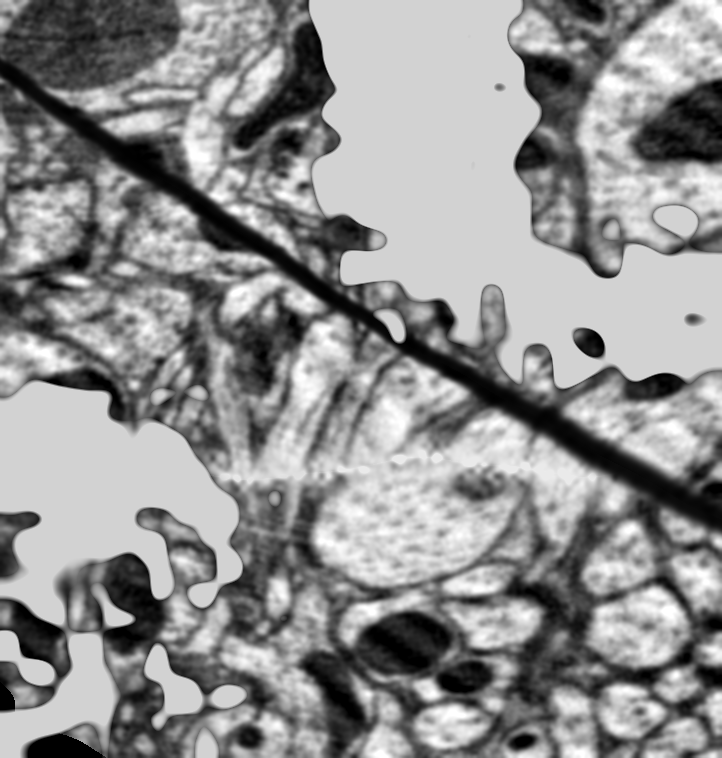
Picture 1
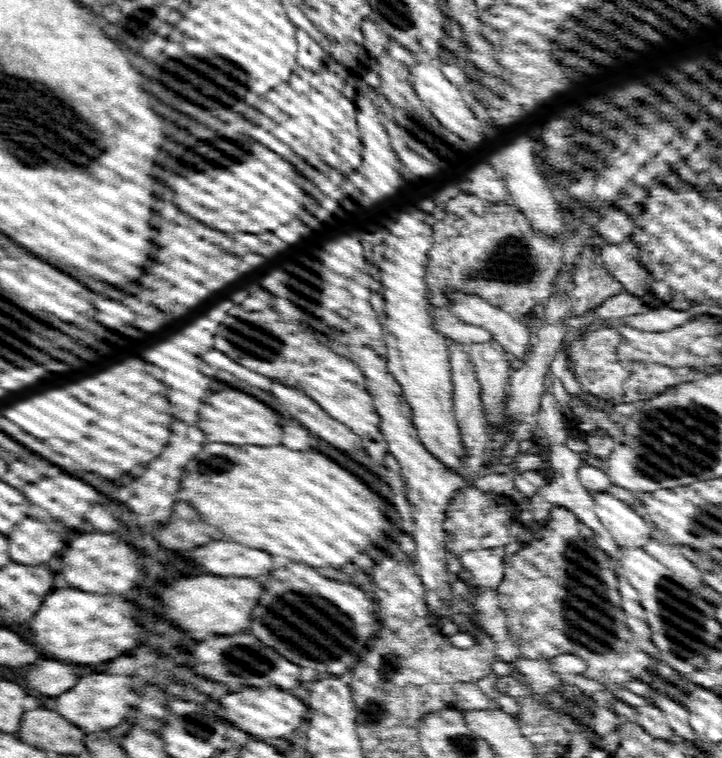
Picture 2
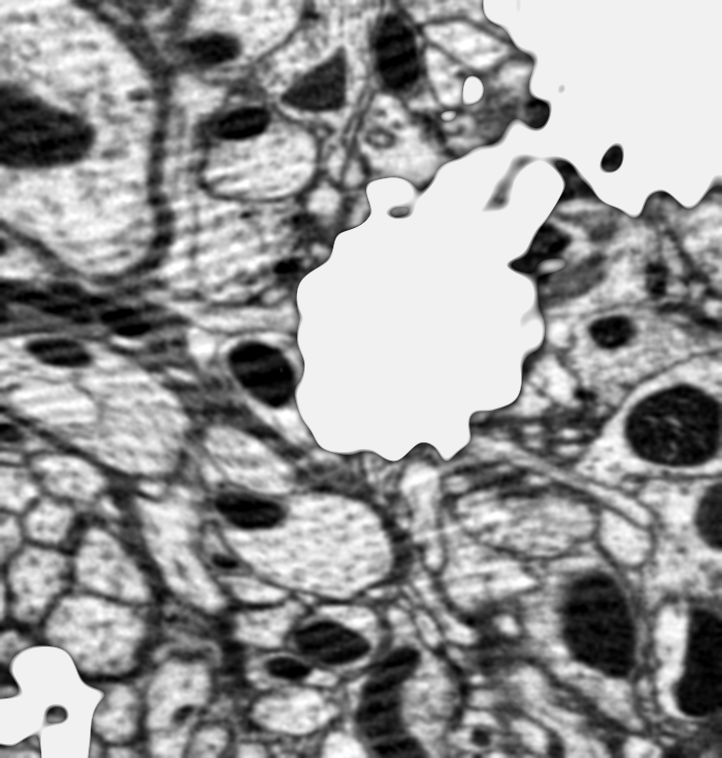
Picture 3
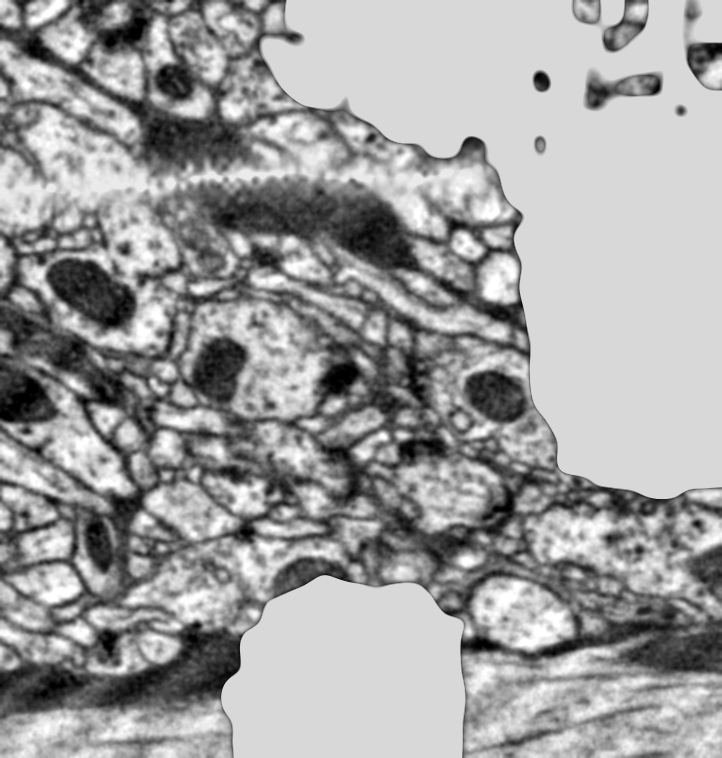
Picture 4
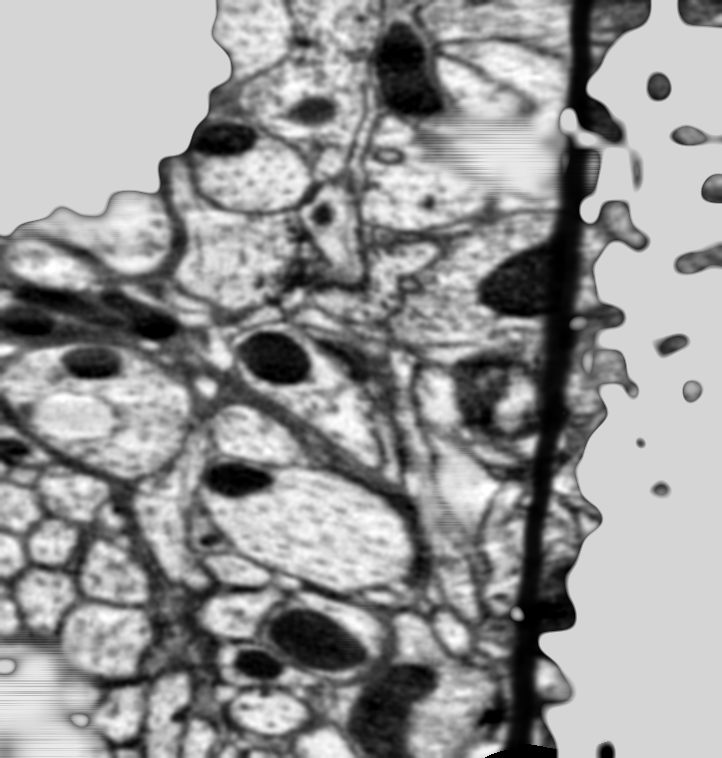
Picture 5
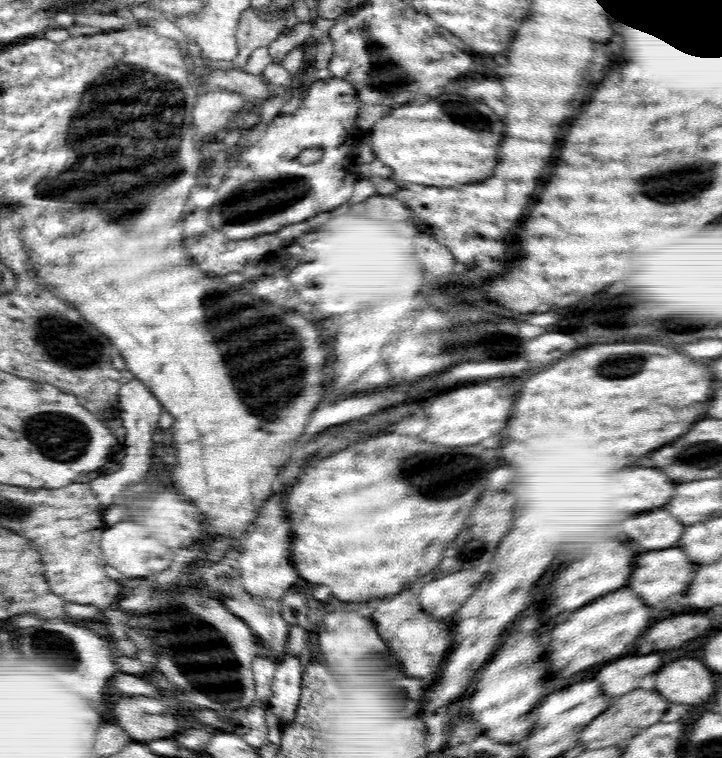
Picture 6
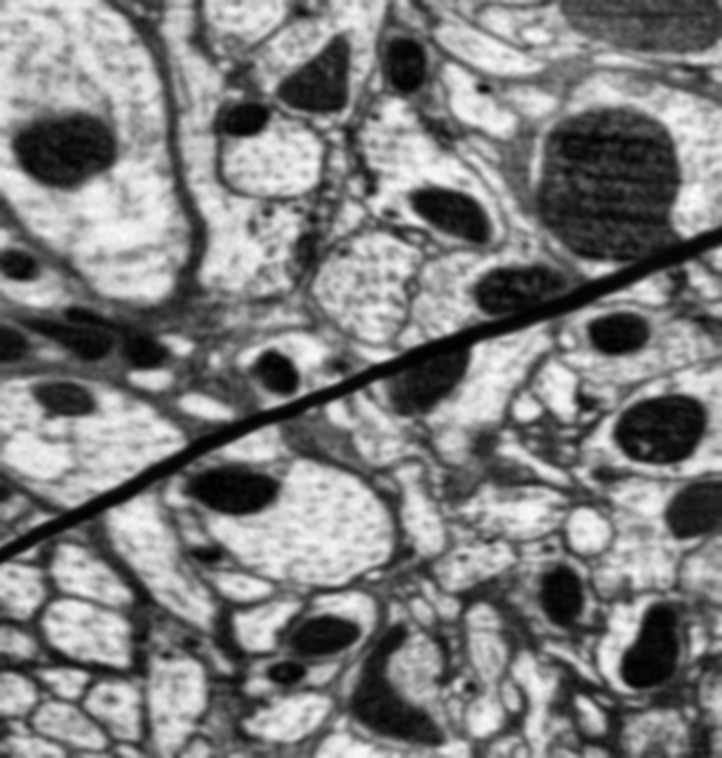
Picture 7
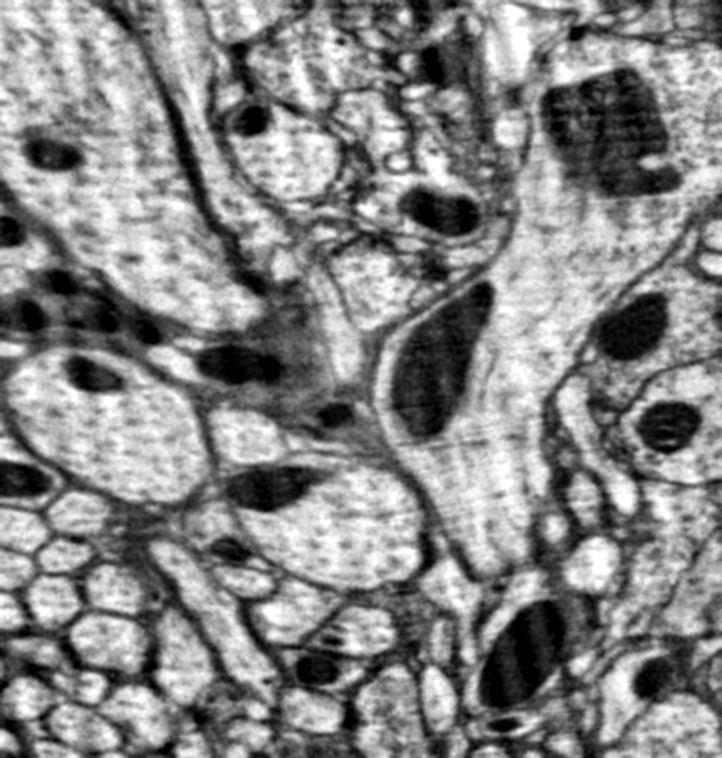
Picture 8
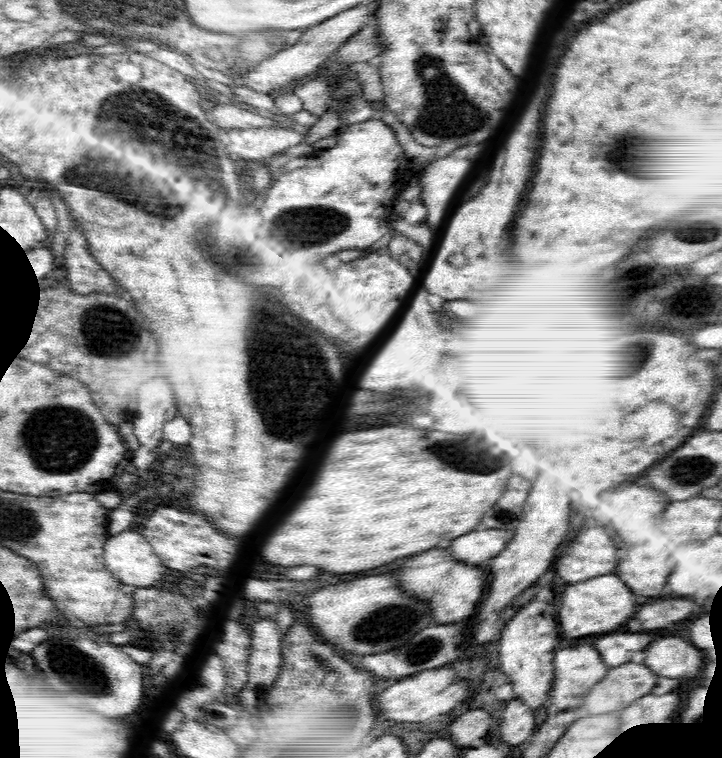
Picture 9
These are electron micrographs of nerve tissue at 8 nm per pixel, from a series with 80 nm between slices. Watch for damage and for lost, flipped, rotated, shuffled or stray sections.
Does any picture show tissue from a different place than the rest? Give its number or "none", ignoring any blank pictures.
4

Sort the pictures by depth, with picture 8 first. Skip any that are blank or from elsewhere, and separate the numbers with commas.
8, 6, 9, 7, 3, 5, 1, 2

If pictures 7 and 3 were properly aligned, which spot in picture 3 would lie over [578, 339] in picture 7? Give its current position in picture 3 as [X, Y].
[579, 340]

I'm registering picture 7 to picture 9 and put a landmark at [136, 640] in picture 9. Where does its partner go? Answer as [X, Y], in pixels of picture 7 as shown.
[589, 619]

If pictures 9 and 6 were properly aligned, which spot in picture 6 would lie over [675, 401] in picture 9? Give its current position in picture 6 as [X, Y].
[681, 396]

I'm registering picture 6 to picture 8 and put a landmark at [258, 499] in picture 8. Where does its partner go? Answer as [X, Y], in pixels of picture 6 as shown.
[443, 485]

